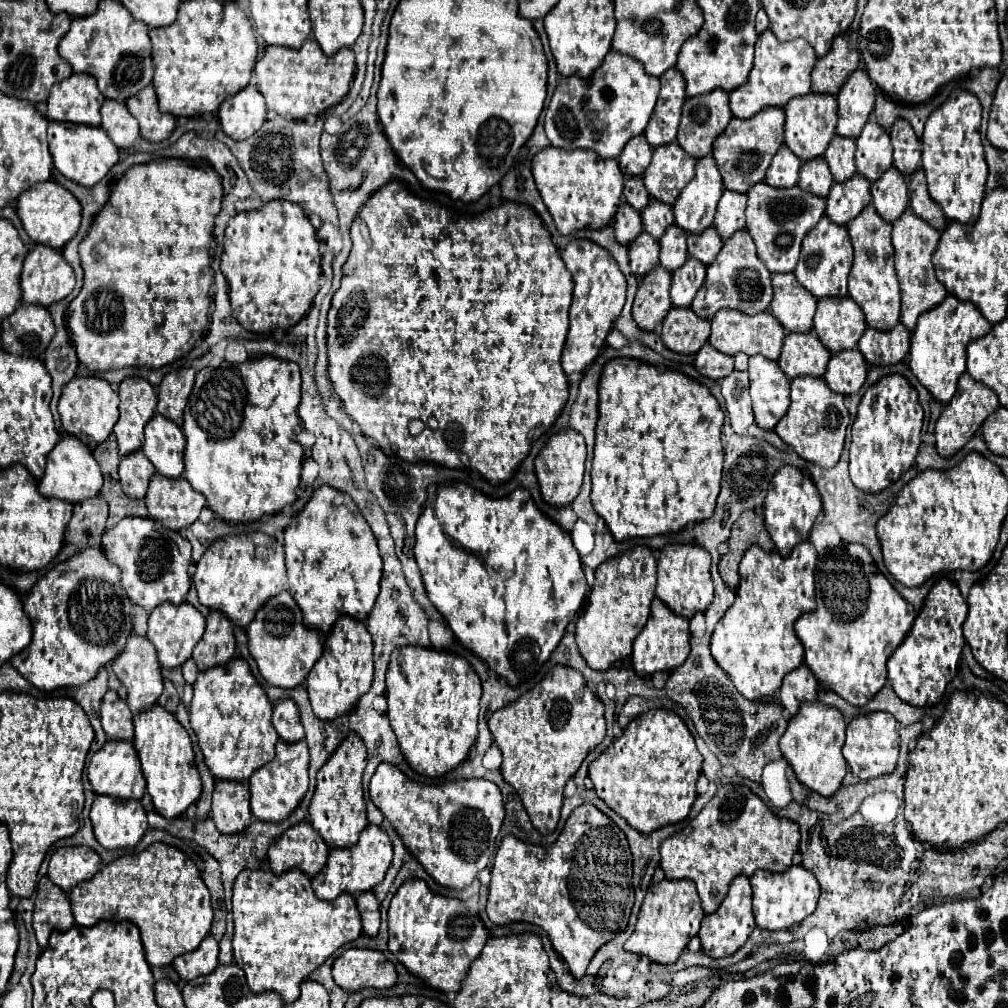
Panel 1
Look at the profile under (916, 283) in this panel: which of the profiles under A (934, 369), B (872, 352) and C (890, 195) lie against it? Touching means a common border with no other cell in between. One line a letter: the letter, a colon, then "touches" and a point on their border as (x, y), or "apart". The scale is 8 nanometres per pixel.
A: touches (927, 310)
B: touches (905, 325)
C: touches (901, 214)

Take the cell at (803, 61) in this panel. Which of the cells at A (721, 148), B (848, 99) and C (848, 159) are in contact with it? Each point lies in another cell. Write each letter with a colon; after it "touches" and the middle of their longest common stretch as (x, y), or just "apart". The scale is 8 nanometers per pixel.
A: touches (758, 111)
B: apart
C: apart

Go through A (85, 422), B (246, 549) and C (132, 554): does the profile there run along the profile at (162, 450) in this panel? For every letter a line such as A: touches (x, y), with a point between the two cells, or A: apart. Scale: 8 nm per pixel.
A: apart
B: apart
C: apart

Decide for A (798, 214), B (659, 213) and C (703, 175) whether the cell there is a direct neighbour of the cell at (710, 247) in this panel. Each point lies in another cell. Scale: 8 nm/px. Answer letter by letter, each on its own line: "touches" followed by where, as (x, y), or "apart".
A: apart
B: apart
C: touches (701, 232)

